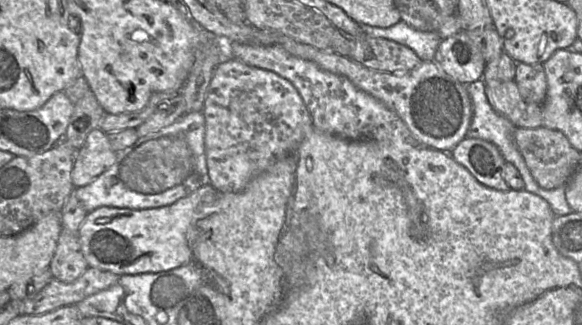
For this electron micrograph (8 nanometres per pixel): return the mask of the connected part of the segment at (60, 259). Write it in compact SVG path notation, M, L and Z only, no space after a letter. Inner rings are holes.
M63 229L49 265L53 279L67 283L72 282L88 268L89 265L82 253L77 234Z

